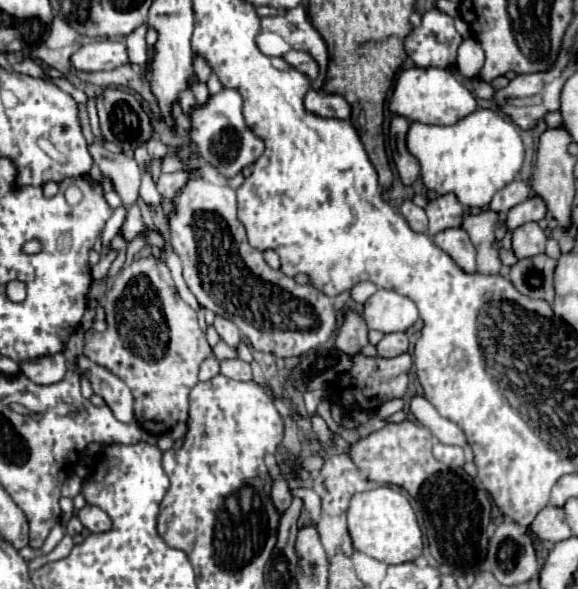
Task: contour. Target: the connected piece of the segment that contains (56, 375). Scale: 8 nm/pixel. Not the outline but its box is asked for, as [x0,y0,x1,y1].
[21,353,67,385]

